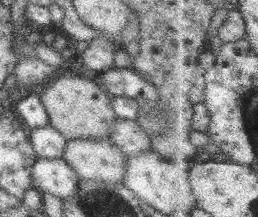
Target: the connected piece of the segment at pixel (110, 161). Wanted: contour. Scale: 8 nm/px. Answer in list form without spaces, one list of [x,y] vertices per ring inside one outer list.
[[[109,138],[69,139],[60,156],[81,180],[123,186],[125,155]]]

